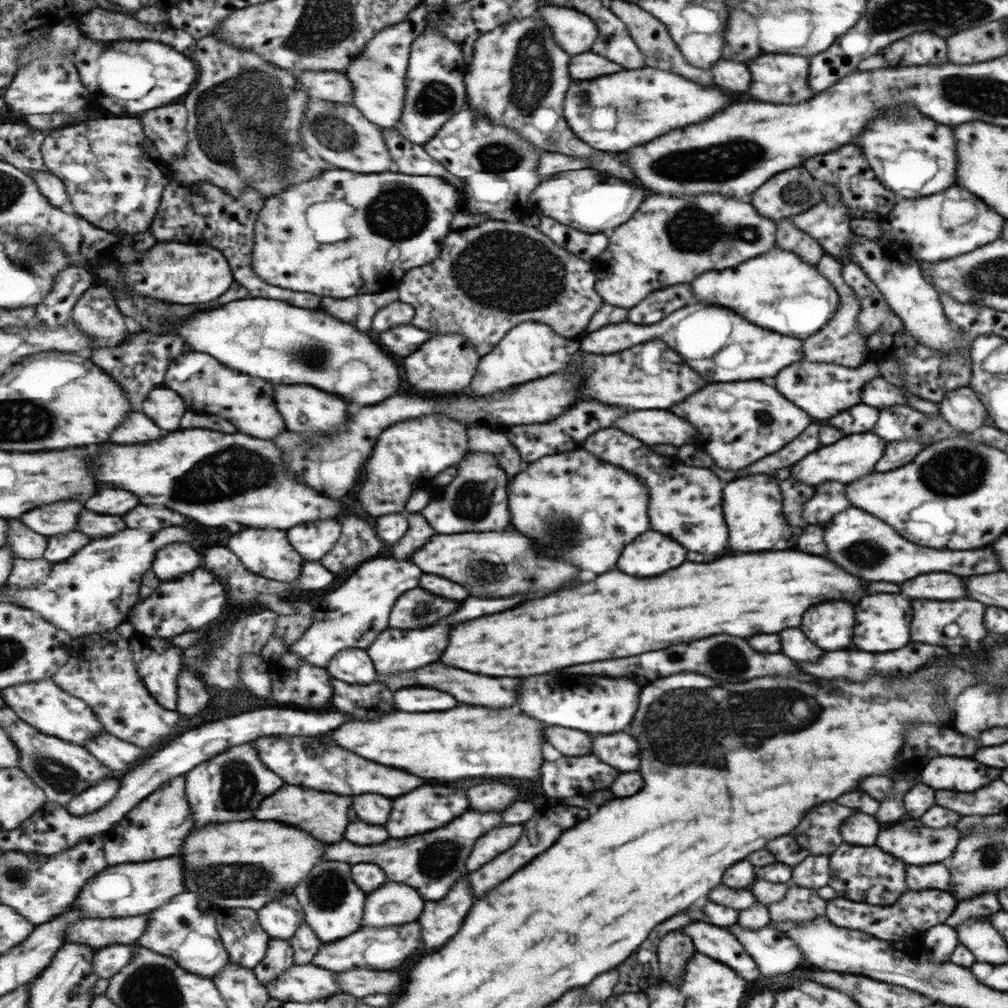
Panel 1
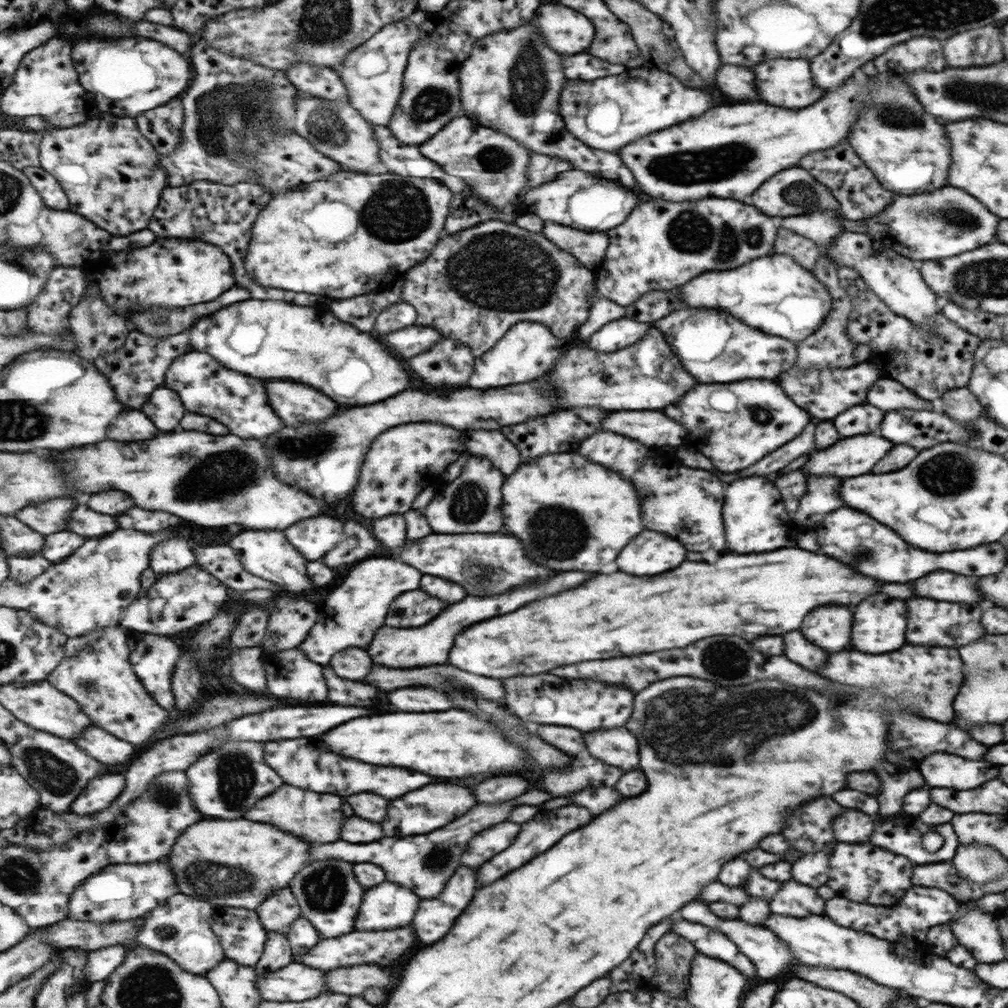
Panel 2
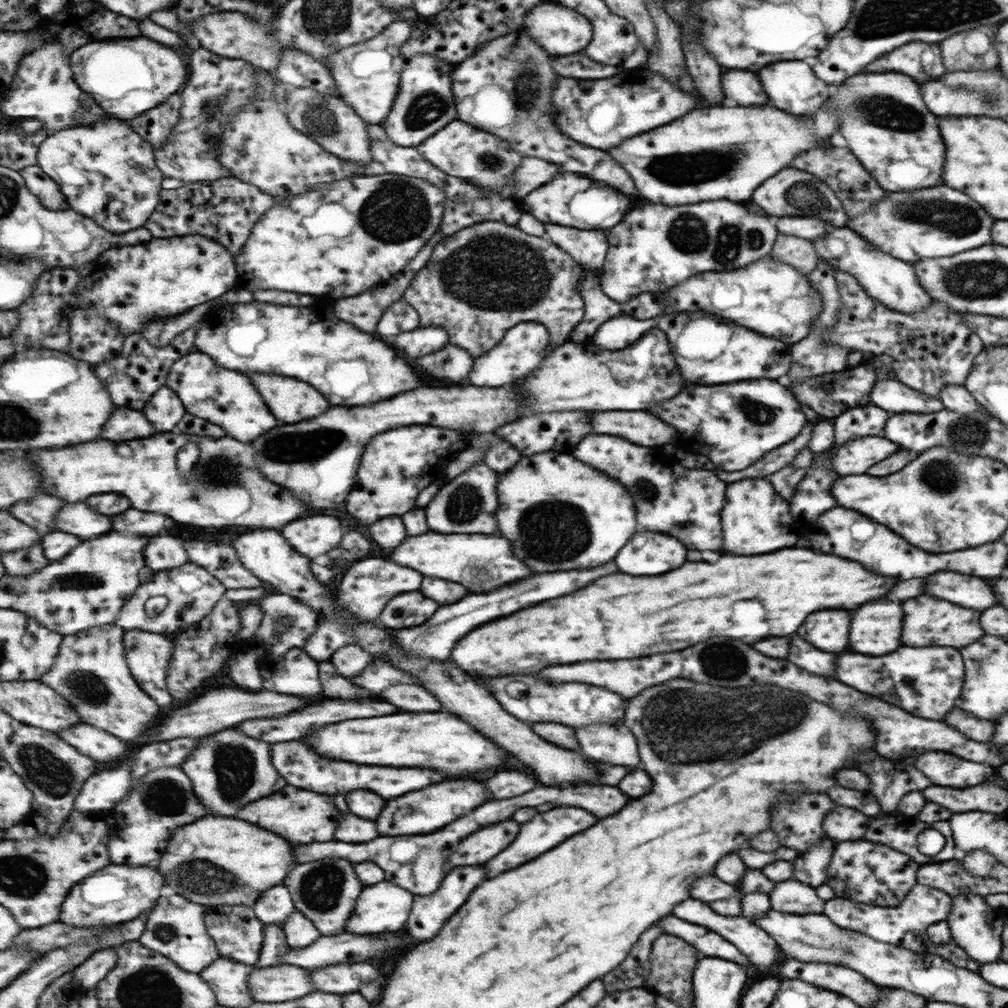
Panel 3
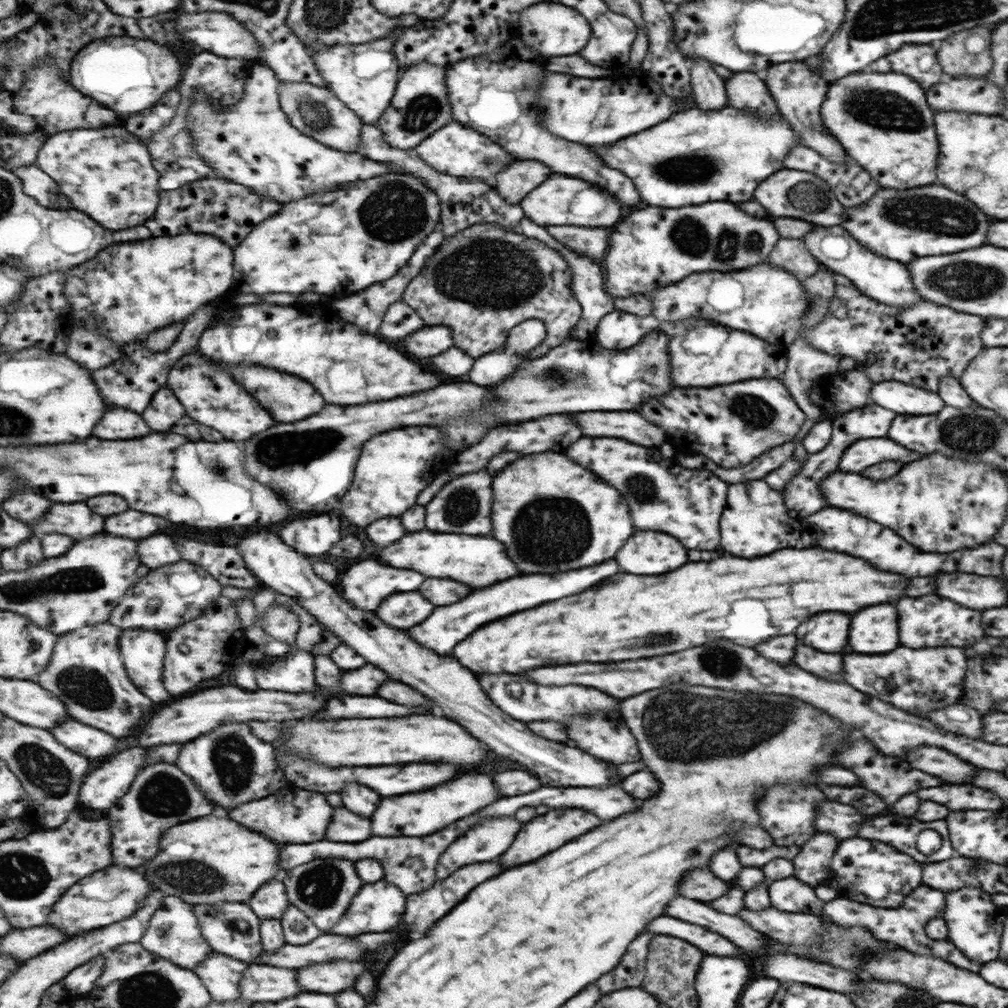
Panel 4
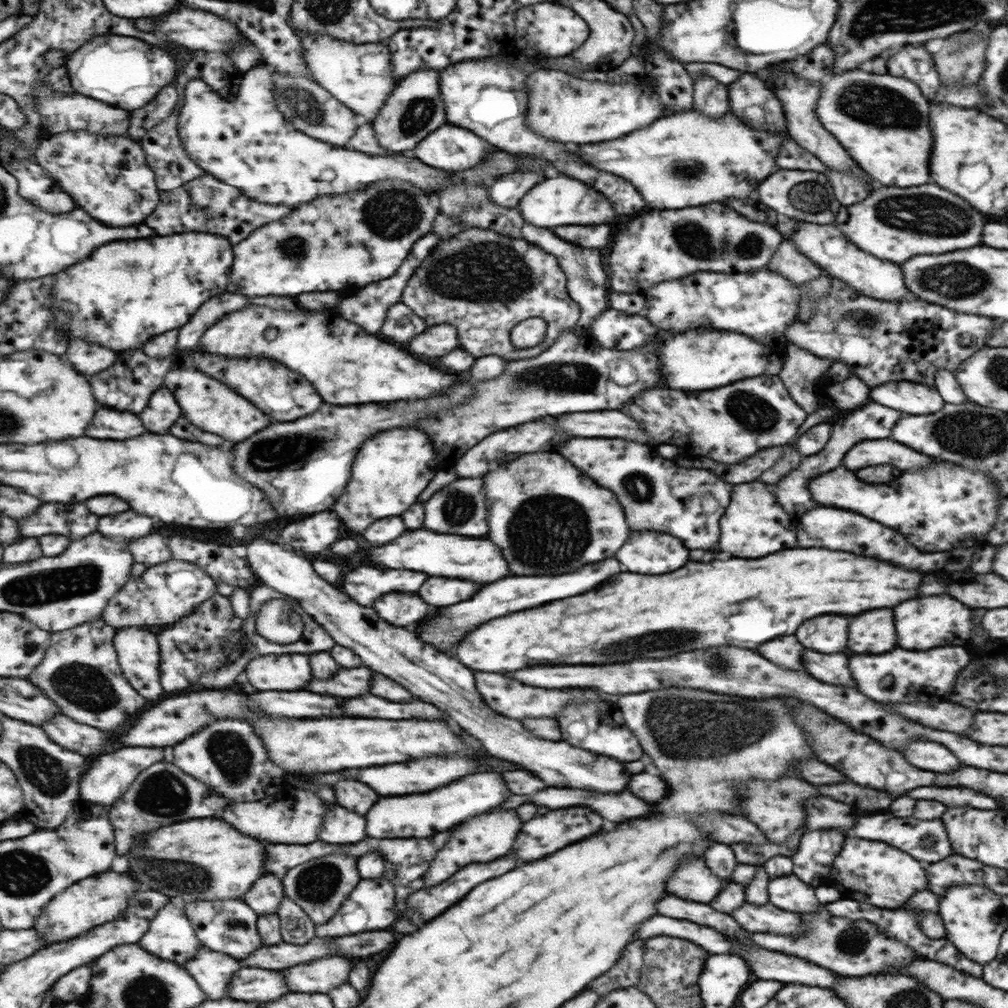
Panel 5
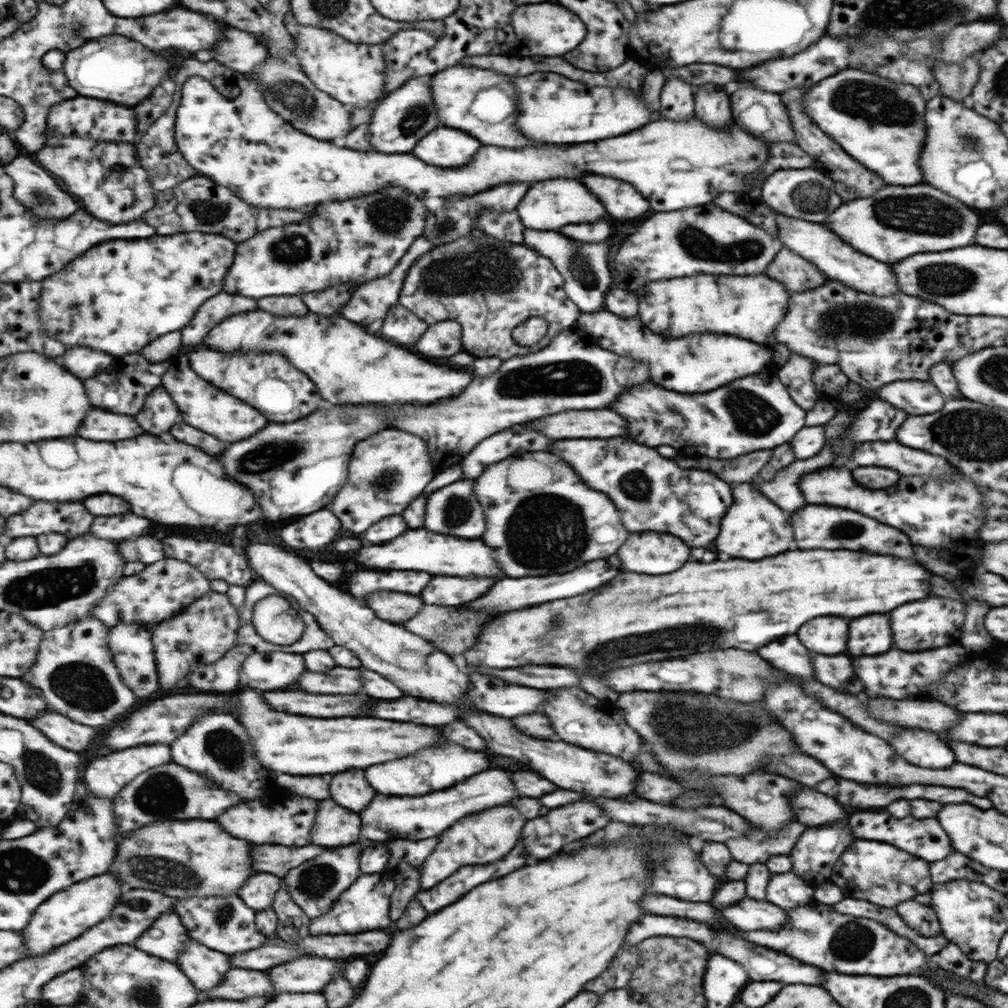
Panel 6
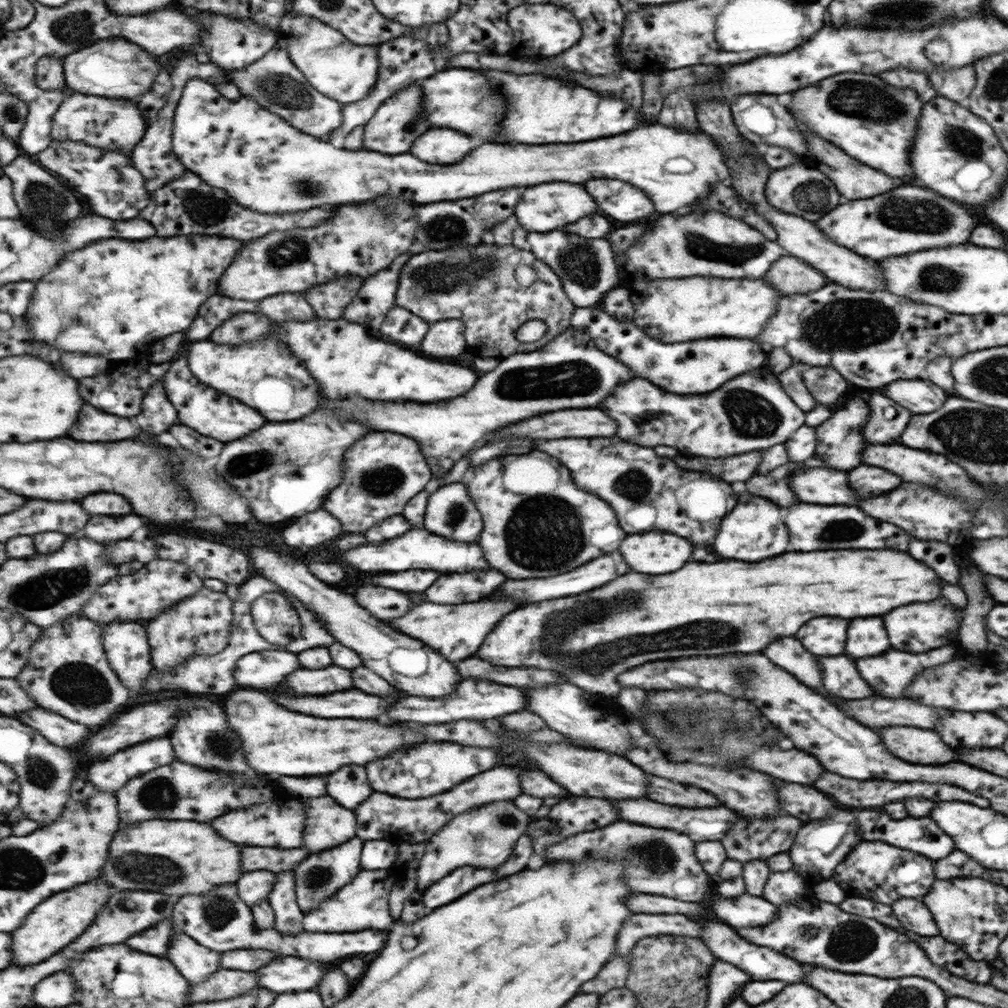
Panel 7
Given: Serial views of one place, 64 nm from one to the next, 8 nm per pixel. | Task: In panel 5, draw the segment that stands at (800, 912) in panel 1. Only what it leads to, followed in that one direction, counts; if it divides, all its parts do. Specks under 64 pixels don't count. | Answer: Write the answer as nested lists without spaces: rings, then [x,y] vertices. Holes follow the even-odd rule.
[[[783,876],[775,878],[767,884],[769,892],[769,902],[787,912],[815,912],[823,906],[815,896],[808,884],[803,884],[802,880],[797,880],[795,876]]]

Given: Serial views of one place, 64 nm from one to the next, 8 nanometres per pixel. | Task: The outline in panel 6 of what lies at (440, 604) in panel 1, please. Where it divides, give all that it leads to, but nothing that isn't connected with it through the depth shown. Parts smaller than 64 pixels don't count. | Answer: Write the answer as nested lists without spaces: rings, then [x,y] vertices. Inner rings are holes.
[[[399,592],[375,594],[375,598],[371,598],[371,602],[365,602],[365,604],[371,606],[371,610],[379,614],[379,618],[387,622],[399,622],[399,624],[415,616],[423,606],[417,596],[399,594]]]

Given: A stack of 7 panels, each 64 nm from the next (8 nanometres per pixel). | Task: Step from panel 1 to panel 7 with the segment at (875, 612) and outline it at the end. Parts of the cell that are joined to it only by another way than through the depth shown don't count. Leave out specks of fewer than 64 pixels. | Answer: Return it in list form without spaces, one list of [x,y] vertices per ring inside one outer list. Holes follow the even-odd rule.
[[[881,618],[851,620],[851,638],[847,638],[847,654],[853,658],[875,656],[889,648],[889,640]]]

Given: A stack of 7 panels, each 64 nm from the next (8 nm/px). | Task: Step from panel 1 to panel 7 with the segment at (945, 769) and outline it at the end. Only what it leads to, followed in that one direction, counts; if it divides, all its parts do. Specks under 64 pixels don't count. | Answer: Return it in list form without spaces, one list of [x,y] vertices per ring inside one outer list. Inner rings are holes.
[[[909,726],[885,728],[881,730],[881,740],[893,756],[905,762],[937,766],[953,760],[953,752],[941,742],[941,738],[935,732],[929,730]]]

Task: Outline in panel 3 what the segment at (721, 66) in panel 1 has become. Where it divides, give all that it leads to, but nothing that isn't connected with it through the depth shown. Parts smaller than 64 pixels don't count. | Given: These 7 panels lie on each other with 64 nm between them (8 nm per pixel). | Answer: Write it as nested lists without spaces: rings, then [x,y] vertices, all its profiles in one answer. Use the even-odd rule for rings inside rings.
[[[729,68],[722,74],[723,94],[735,102],[741,102],[739,106],[759,106],[769,102],[769,98],[763,96],[763,90],[753,72]]]

